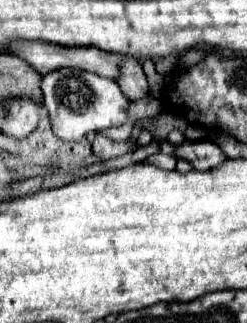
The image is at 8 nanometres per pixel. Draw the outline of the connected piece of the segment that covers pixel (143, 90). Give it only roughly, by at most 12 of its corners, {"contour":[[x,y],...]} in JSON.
{"contour":[[125,56],[117,84],[133,100],[149,98],[139,60]]}

